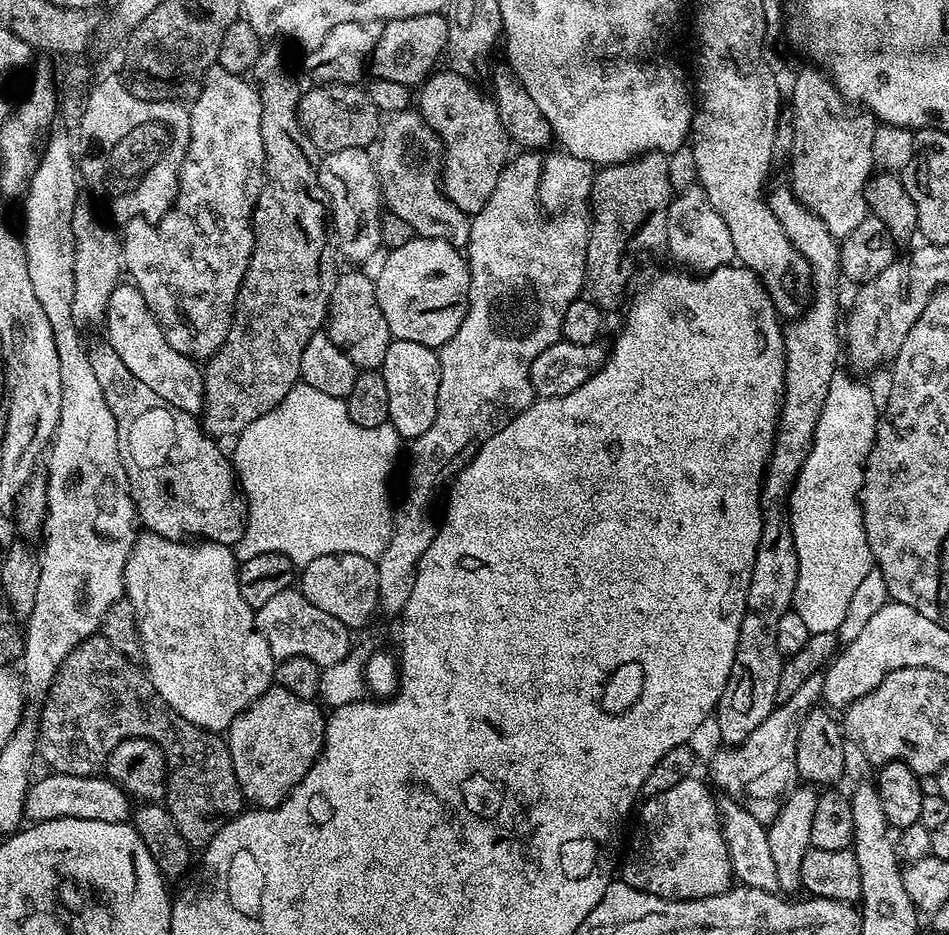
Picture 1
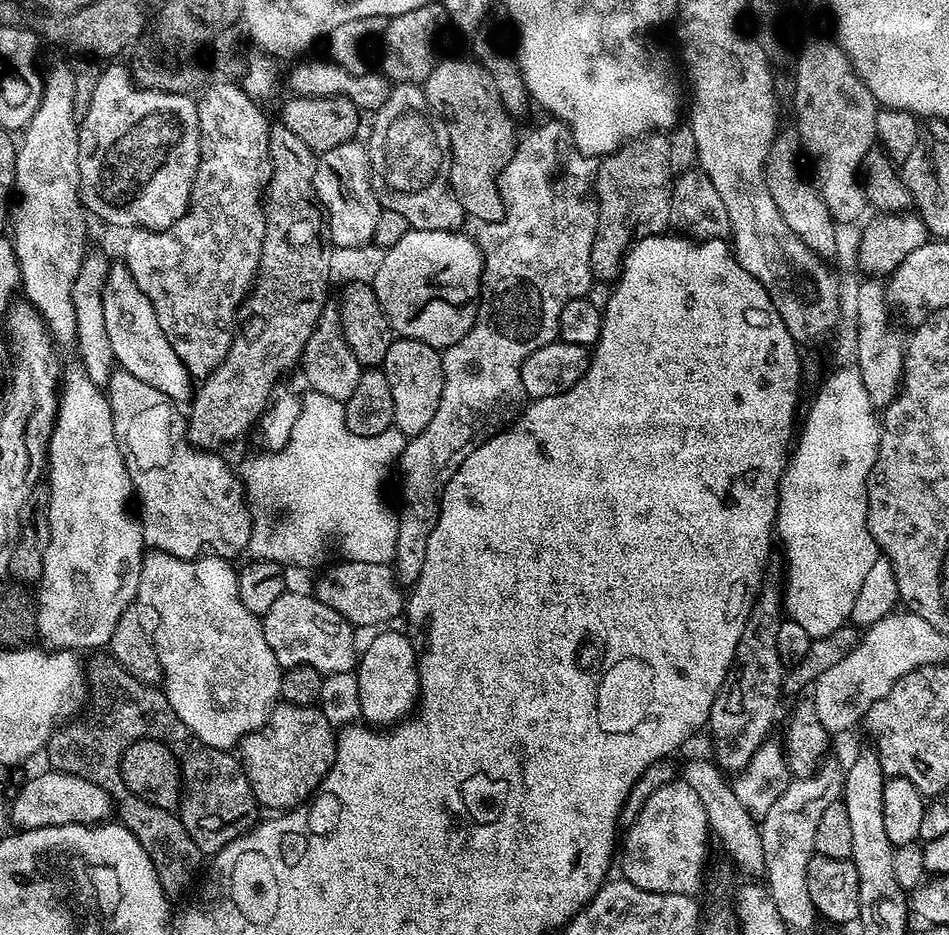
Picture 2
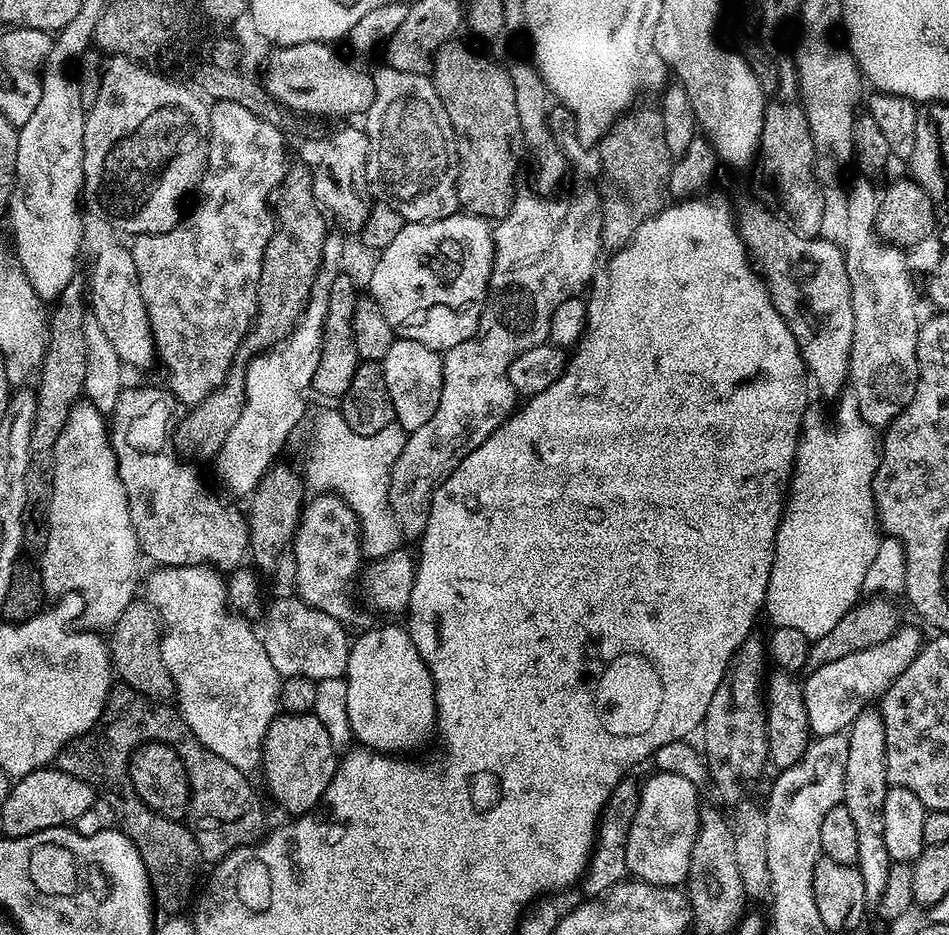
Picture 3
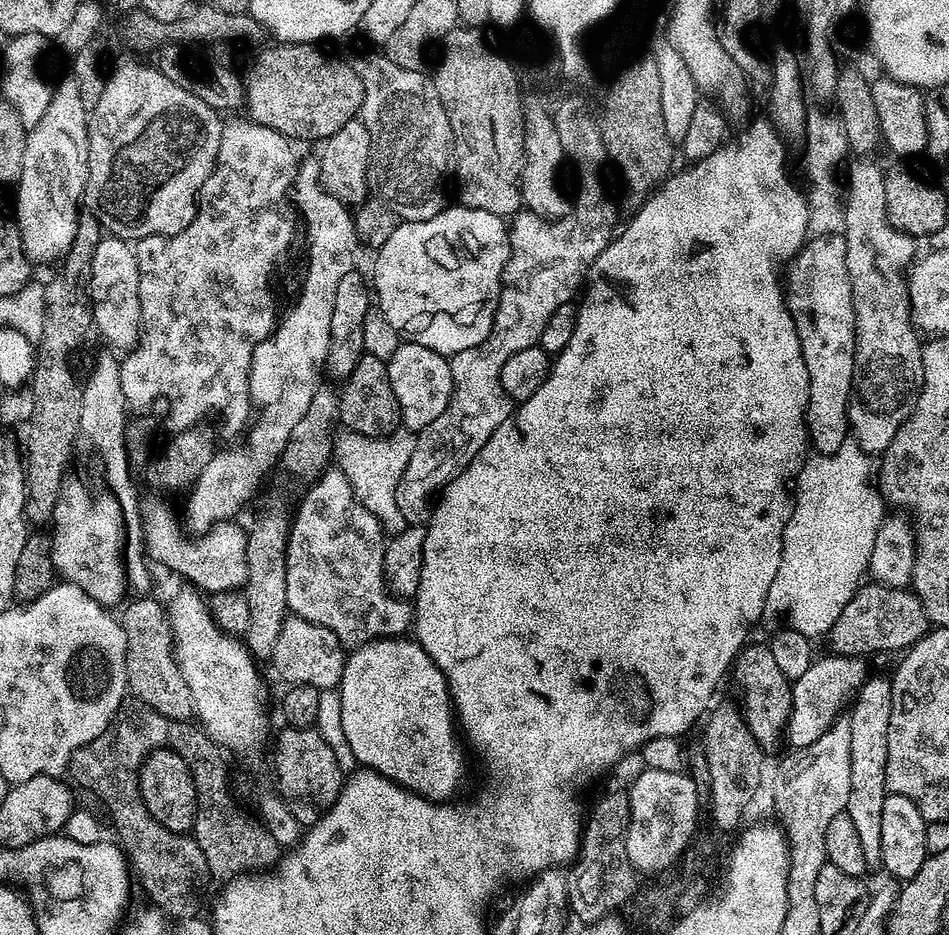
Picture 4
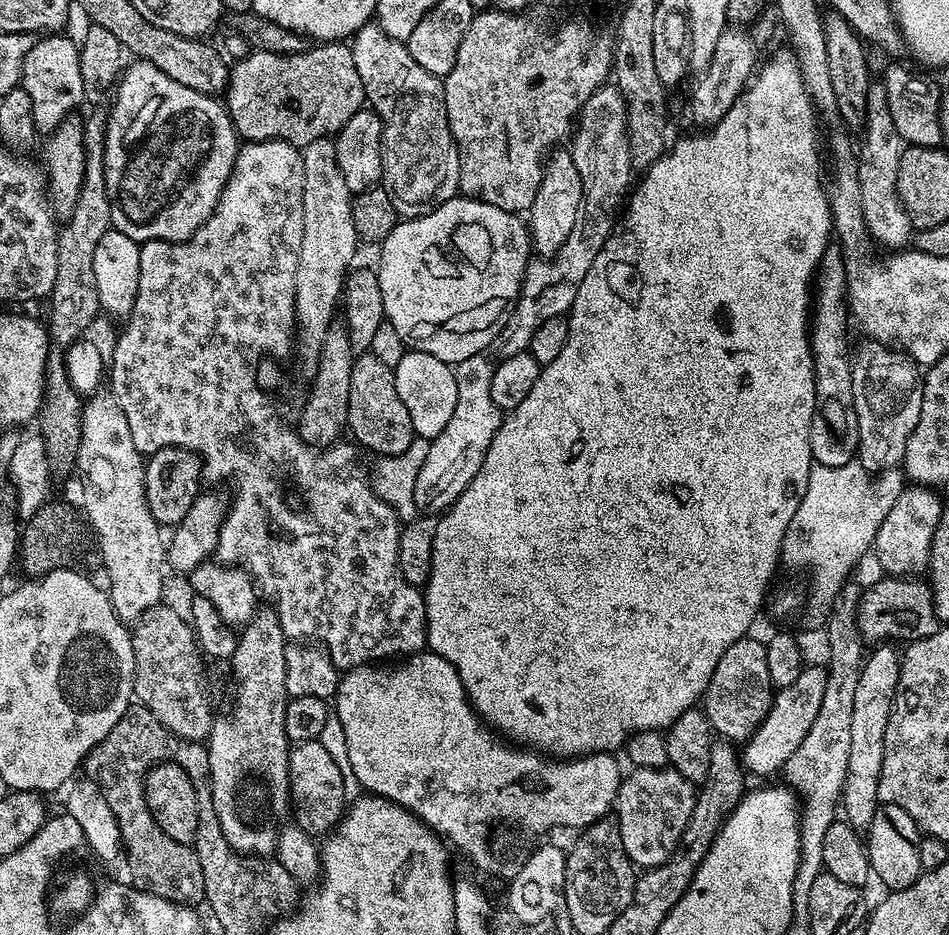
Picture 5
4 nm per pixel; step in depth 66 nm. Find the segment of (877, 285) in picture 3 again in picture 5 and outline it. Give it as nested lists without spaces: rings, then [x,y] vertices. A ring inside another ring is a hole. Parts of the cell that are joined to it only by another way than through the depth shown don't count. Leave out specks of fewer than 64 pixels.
[[[873,82],[866,98],[867,114],[864,115],[862,133],[864,132],[864,145],[858,148],[858,178],[860,179],[860,205],[864,211],[864,226],[873,241],[881,244],[884,250],[900,250],[904,244],[913,239],[914,229],[898,194],[898,166],[902,162],[905,150],[902,134],[898,134],[898,126],[894,126],[894,118],[890,115],[890,106],[886,102],[886,90],[883,83]],[[864,342],[852,360],[854,411],[857,414],[858,434],[860,435],[858,462],[869,473],[876,474],[879,468],[892,468],[904,459],[906,442],[918,426],[918,414],[922,414],[922,394],[924,381],[921,369],[915,360],[903,351],[881,342]]]

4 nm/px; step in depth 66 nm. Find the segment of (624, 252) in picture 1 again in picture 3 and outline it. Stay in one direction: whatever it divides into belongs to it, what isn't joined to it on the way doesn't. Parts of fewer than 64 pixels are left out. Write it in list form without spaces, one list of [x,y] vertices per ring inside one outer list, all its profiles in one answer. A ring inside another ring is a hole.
[[[633,107],[624,113],[598,141],[598,191],[602,204],[601,242],[608,250],[624,247],[630,238],[661,208],[665,207],[668,175],[672,173],[674,157],[666,147],[666,126],[659,107]]]

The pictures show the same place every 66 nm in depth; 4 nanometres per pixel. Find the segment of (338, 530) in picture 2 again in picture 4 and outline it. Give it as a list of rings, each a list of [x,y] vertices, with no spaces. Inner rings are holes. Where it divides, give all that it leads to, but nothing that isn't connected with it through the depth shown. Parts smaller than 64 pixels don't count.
[[[407,430],[391,432],[389,436],[363,436],[357,432],[341,431],[334,440],[334,464],[340,471],[346,474],[350,486],[356,491],[356,499],[364,504],[372,514],[378,518],[378,522],[384,527],[385,533],[395,534],[403,532],[406,521],[402,510],[398,508],[398,482],[406,470],[406,462],[410,462],[410,454],[414,454],[417,433]]]

